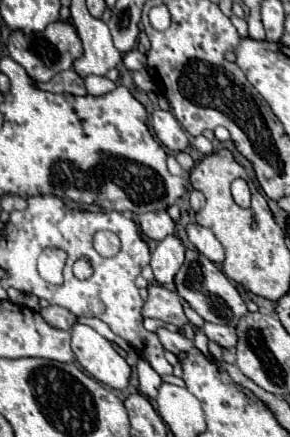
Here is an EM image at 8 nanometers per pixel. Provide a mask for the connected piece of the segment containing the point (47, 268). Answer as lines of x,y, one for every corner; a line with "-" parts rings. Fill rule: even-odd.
45,249
39,257
39,275
49,283
61,283
63,281
63,265
65,265
65,253
61,249

